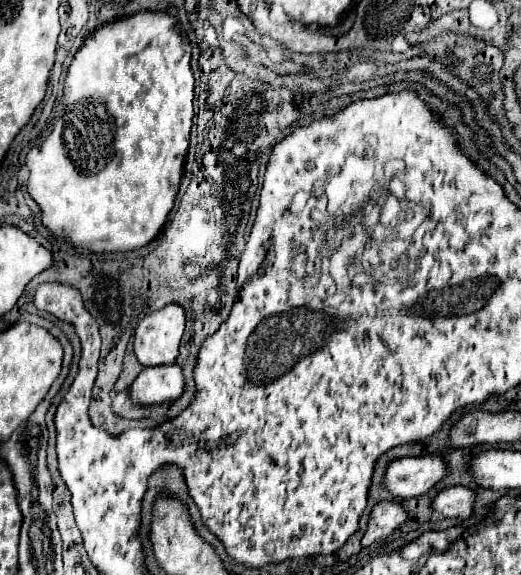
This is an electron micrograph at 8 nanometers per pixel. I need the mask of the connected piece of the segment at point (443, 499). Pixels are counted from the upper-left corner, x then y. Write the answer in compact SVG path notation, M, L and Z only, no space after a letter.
M448 487L436 493L432 501L432 509L448 519L466 519L472 515L474 491L468 487Z

